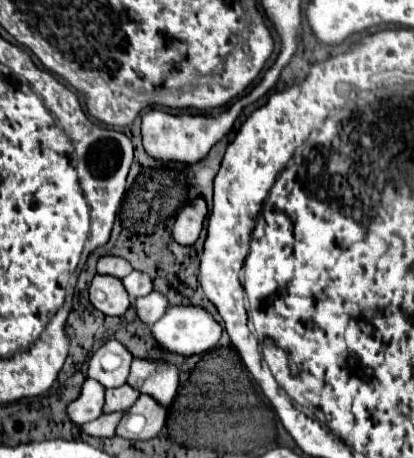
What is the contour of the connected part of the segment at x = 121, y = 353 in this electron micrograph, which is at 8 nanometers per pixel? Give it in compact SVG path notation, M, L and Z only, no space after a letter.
M116 339L106 341L88 363L88 377L100 381L106 389L126 383L132 363L132 353Z

